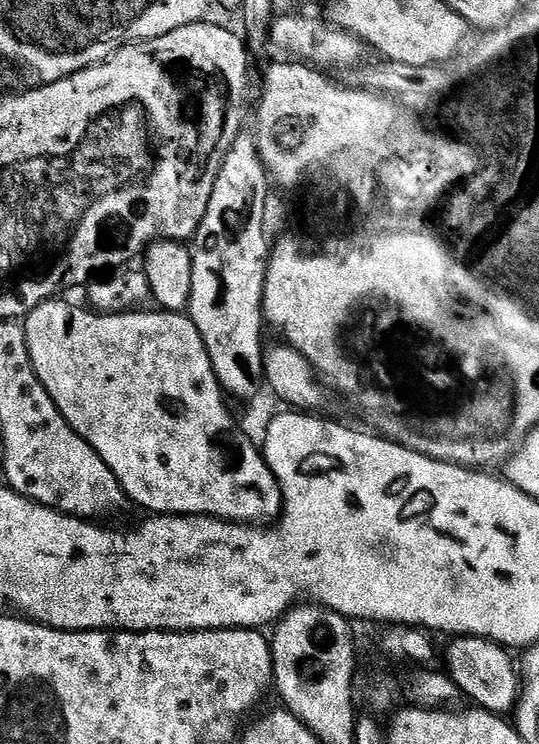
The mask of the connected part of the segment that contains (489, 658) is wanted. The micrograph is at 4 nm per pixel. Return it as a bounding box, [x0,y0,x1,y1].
[444,636,522,714]

